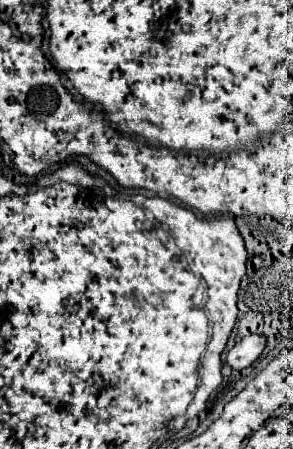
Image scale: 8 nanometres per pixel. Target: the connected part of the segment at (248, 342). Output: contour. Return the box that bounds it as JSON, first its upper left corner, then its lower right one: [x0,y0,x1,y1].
[227,335,265,371]

